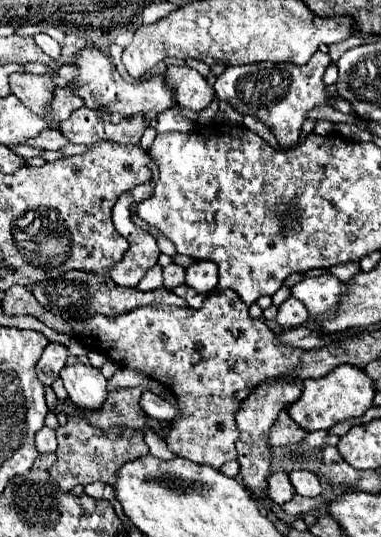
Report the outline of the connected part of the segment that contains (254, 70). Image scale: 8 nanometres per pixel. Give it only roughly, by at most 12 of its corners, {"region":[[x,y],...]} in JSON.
{"region":[[331,57],[229,65],[219,101],[265,123],[283,149],[331,105]]}

